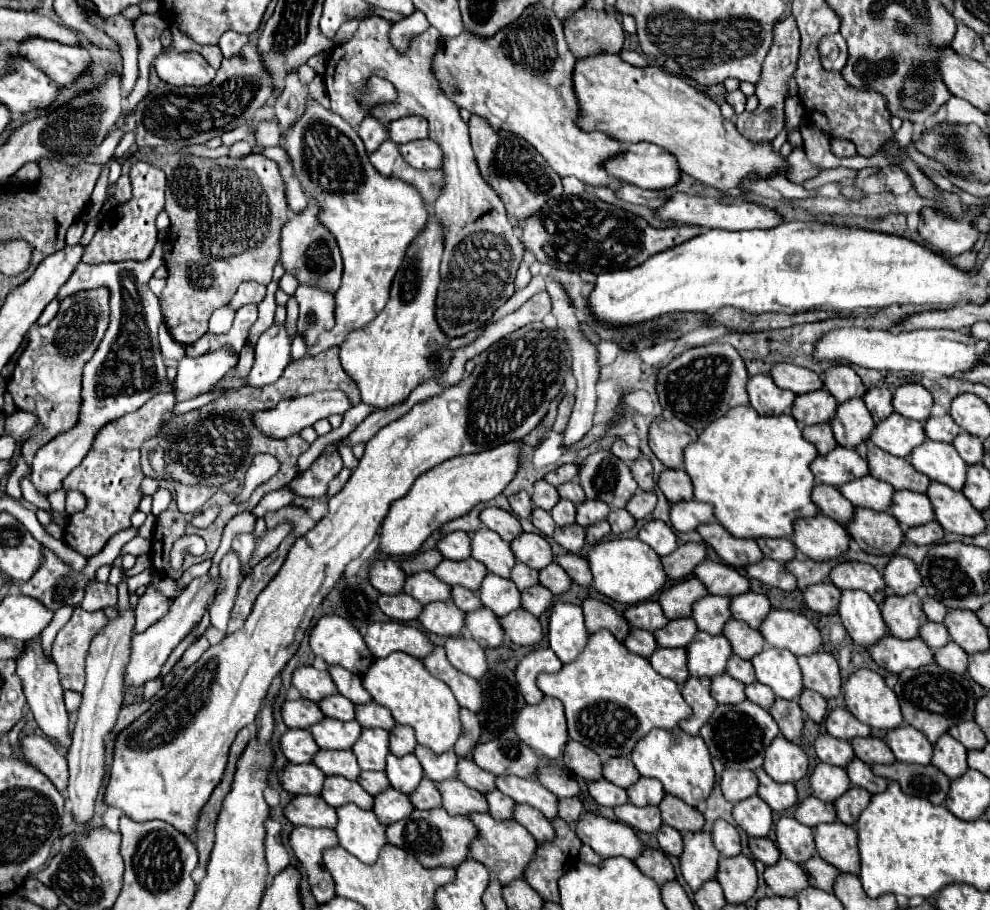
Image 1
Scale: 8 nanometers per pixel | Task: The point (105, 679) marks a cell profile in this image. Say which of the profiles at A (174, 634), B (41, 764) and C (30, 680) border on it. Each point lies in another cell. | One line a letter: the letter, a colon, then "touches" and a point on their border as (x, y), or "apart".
A: touches (127, 662)
B: touches (68, 772)
C: touches (70, 744)

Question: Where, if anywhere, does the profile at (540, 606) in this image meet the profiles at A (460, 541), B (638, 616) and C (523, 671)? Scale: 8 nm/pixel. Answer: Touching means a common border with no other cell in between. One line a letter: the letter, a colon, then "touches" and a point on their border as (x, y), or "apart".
A: apart
B: apart
C: apart

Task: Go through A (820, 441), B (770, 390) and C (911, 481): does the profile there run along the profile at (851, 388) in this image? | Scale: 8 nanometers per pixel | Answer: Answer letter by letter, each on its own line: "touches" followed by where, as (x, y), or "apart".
A: apart
B: apart
C: apart

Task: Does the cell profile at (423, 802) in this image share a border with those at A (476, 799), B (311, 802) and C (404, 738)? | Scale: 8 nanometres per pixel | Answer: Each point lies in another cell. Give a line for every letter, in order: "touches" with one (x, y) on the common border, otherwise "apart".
A: touches (440, 794)
B: apart
C: apart

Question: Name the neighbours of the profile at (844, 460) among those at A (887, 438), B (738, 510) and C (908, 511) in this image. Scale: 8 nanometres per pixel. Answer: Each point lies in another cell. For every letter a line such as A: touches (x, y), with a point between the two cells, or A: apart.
A: apart
B: touches (811, 469)
C: apart

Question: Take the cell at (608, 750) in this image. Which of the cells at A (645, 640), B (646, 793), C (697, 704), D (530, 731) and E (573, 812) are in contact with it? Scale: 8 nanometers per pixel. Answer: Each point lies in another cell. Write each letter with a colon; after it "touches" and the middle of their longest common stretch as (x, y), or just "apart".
A: touches (634, 652)
B: apart
C: touches (687, 704)
D: touches (564, 713)
E: apart

